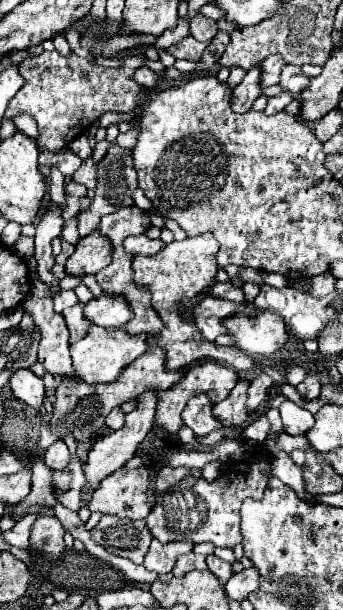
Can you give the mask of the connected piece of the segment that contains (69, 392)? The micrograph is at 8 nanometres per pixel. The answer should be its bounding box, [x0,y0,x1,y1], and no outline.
[51,348,183,440]

